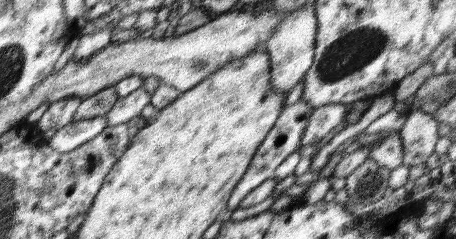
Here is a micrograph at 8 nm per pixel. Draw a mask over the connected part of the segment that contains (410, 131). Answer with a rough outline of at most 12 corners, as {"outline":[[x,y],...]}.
{"outline":[[409,111],[399,131],[404,166],[426,163],[435,152],[439,124]]}

